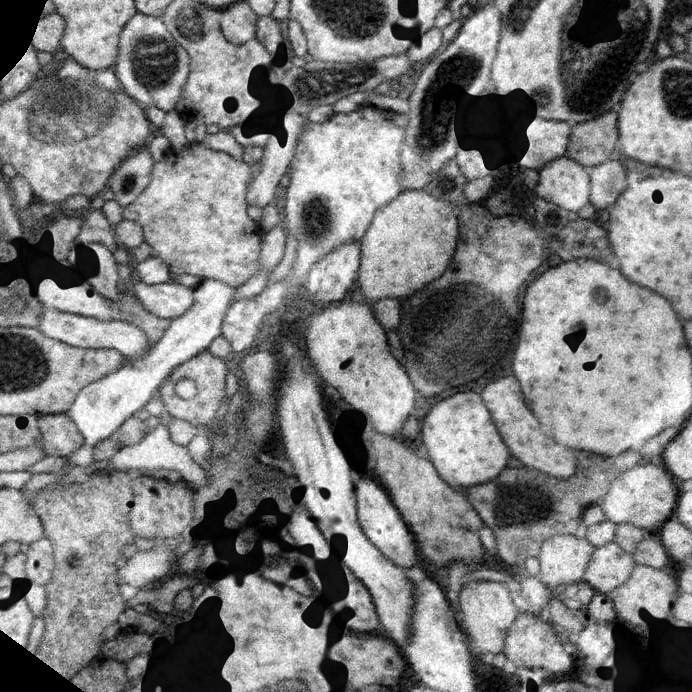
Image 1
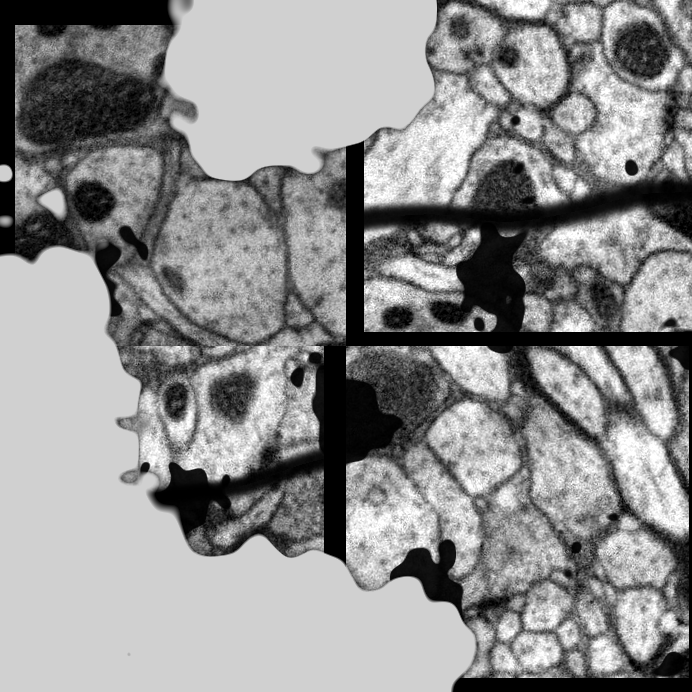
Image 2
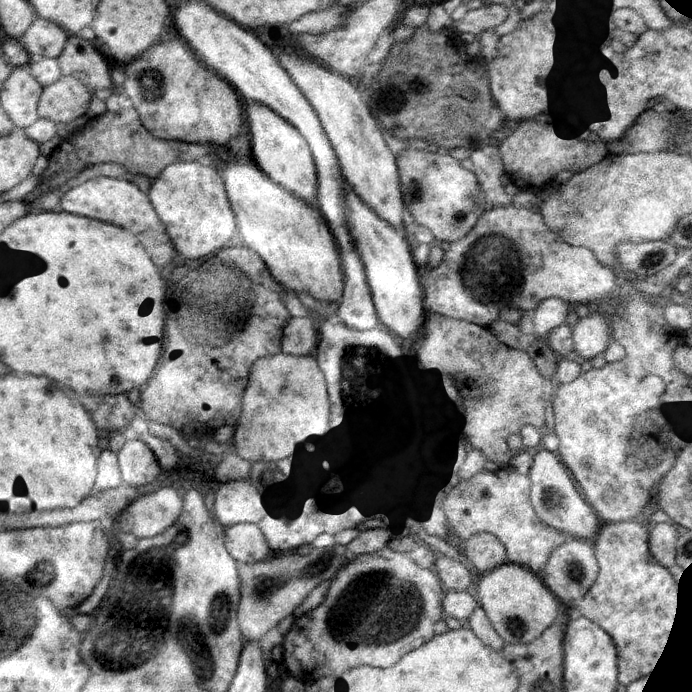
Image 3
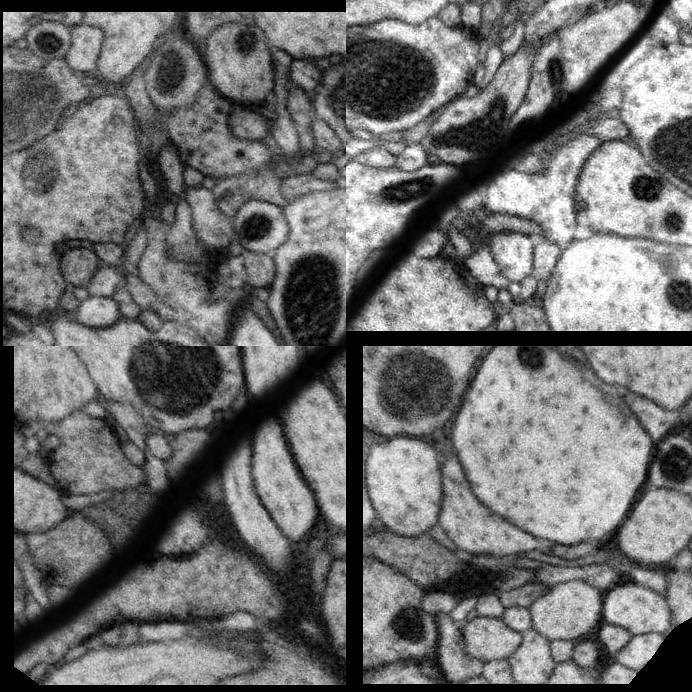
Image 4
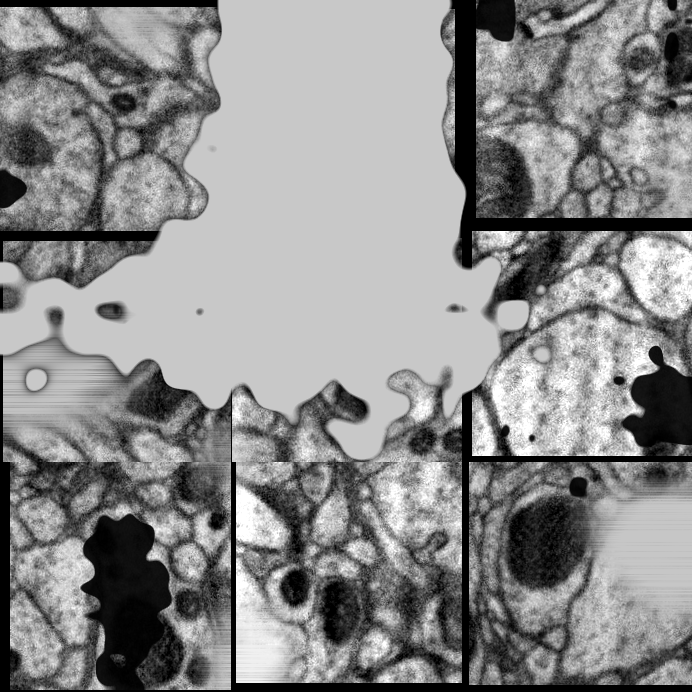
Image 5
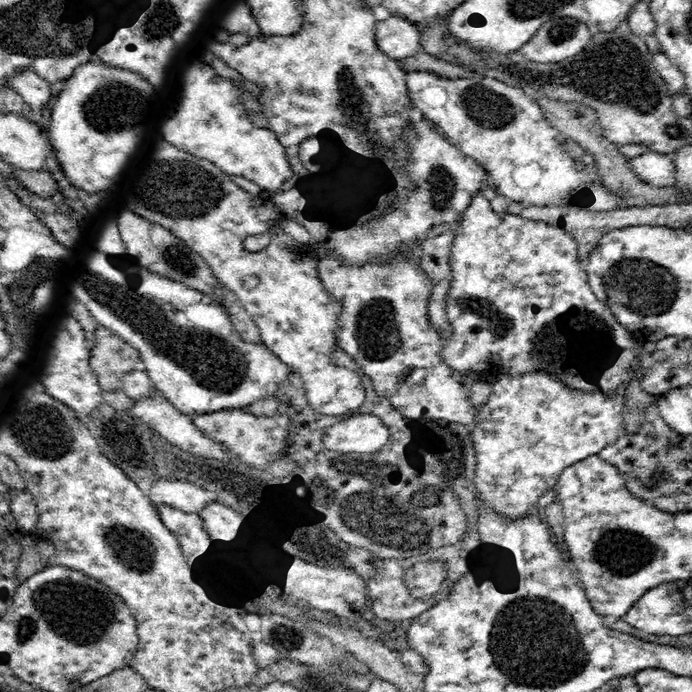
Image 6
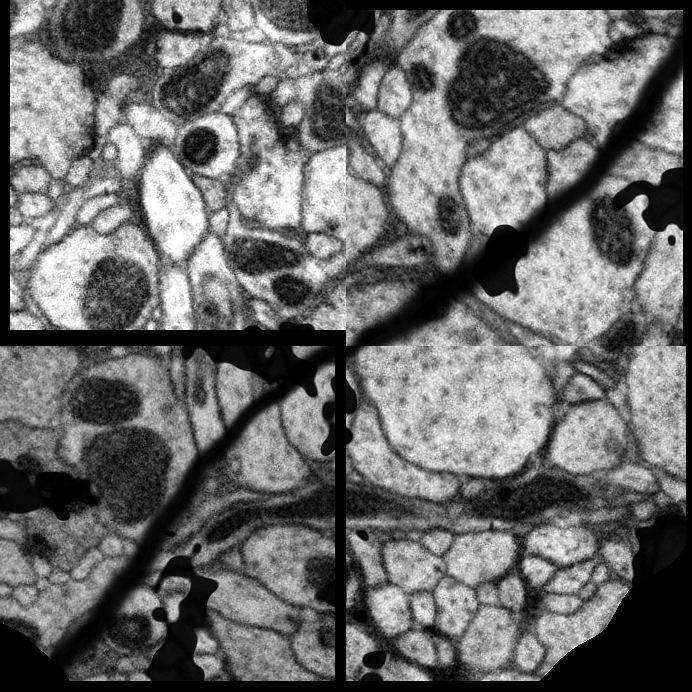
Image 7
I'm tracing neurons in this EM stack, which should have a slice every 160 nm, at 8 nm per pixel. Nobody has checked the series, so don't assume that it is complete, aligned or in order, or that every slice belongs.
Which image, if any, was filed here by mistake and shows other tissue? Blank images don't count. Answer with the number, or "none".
6

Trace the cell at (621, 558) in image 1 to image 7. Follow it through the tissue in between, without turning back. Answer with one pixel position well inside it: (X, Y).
(454, 600)

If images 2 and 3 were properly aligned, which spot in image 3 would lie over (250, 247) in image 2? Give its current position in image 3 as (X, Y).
(31, 418)

